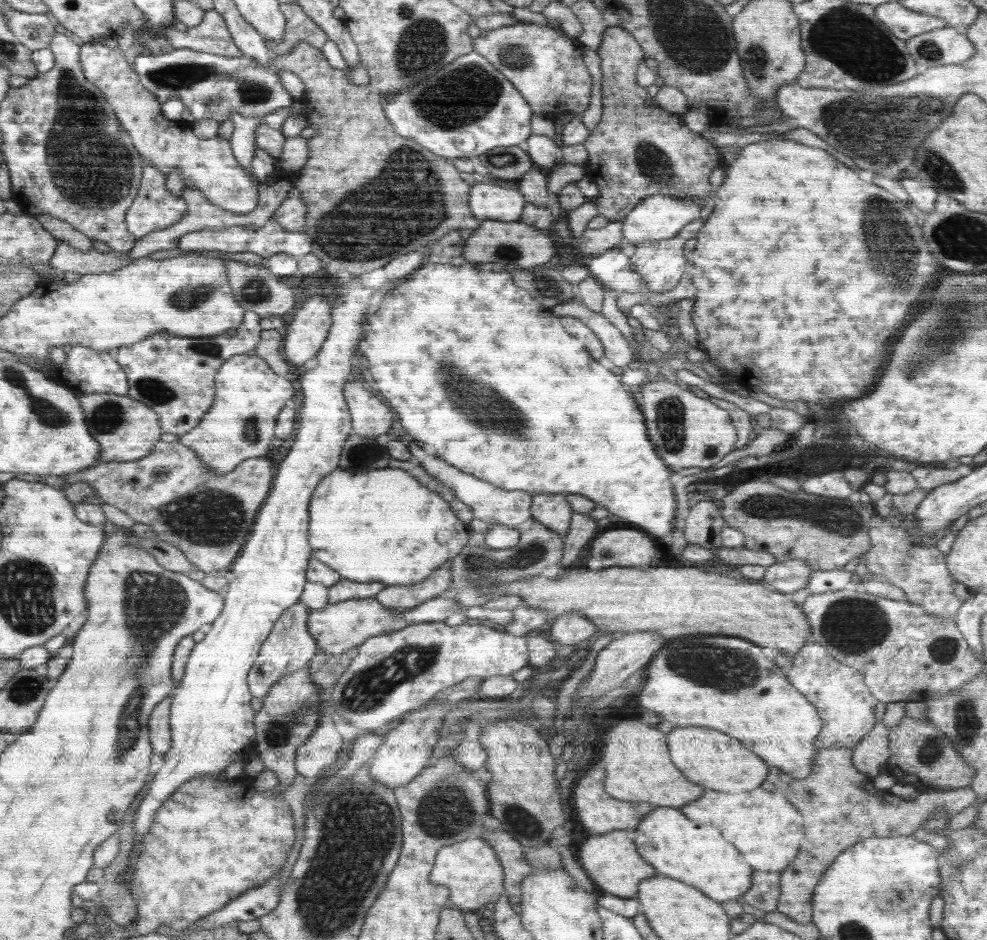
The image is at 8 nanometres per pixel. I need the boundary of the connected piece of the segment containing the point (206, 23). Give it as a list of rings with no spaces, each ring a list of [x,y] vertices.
[[[214,9],[205,11],[202,22],[188,27],[187,31],[169,26],[164,30],[164,40],[174,49],[190,48],[230,58],[242,55],[232,41],[225,20]]]

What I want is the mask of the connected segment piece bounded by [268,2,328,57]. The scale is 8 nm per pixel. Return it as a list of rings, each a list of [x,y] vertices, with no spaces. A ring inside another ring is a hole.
[[[281,3],[280,9],[288,20],[285,25],[284,40],[280,44],[268,43],[270,50],[277,57],[290,54],[301,41],[308,43],[310,47],[322,50],[328,41],[328,35],[305,13],[299,3]]]

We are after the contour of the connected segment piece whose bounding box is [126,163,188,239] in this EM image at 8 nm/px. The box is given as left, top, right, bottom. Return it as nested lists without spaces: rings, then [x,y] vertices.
[[[144,164],[141,183],[142,194],[137,194],[134,210],[126,213],[130,234],[137,239],[176,224],[188,210],[184,197],[174,196],[169,191],[167,176],[154,165]]]

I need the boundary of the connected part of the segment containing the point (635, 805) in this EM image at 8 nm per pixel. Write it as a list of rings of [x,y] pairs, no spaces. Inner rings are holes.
[[[594,765],[583,772],[584,776],[578,780],[578,784],[574,788],[574,806],[576,806],[584,828],[593,834],[606,834],[612,832],[612,830],[634,831],[642,817],[654,810],[655,806],[646,802],[624,802],[611,798],[604,791],[603,782],[605,781],[606,771],[601,767]]]

